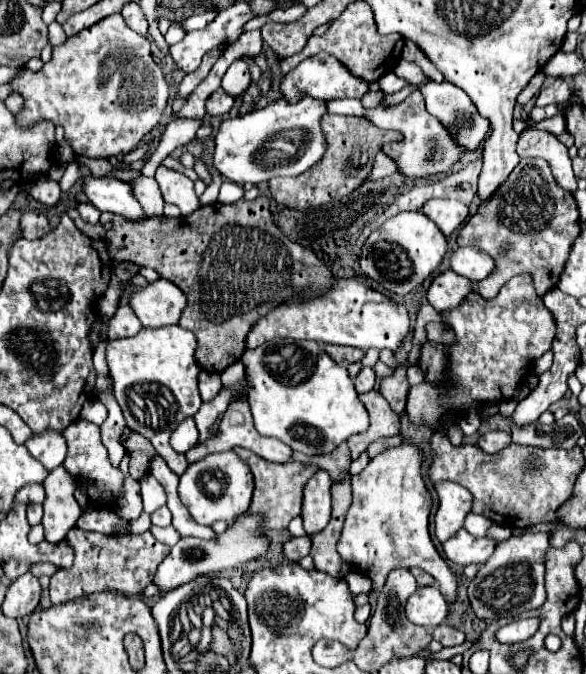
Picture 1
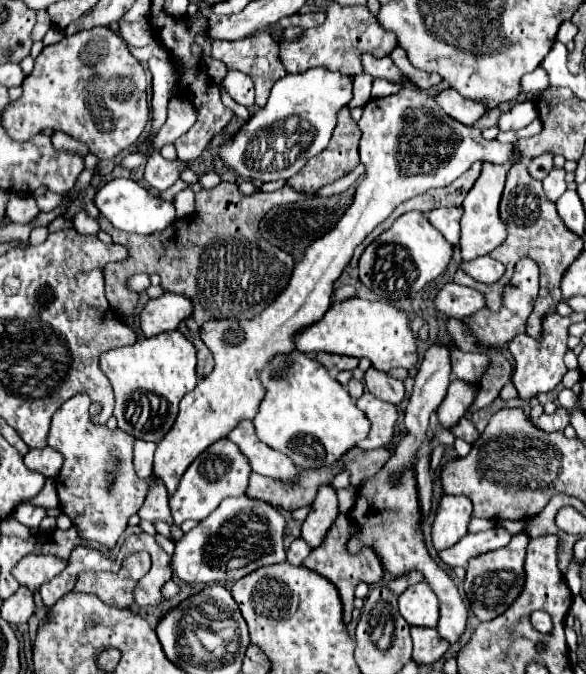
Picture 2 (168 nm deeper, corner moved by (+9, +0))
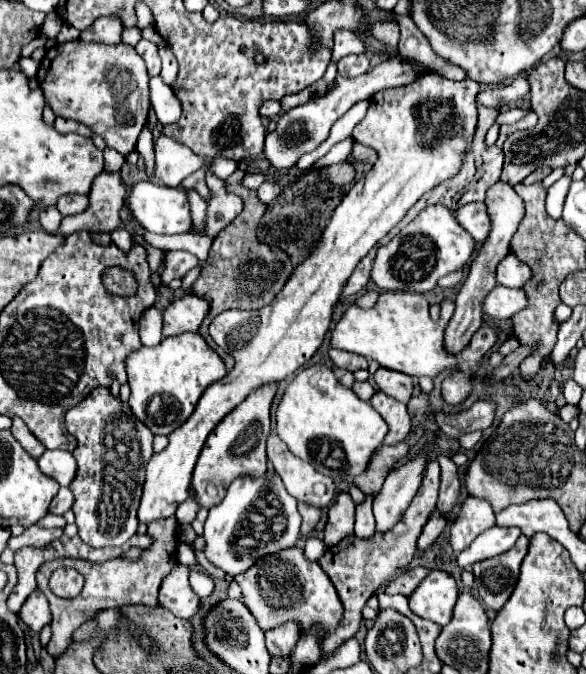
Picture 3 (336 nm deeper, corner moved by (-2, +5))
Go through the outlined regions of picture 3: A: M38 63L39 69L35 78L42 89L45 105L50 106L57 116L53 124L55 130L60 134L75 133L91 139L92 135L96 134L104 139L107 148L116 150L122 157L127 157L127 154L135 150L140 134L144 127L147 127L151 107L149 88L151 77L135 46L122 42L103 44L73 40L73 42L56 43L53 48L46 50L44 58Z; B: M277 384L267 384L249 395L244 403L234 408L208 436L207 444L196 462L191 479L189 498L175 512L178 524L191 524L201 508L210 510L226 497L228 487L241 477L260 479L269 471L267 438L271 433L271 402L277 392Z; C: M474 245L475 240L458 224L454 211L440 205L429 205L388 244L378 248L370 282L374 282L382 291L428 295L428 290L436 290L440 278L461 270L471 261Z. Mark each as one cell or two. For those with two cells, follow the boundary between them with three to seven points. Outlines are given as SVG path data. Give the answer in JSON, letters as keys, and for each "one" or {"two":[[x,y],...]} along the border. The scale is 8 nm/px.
{"A":{"two":[[57,117],[61,116],[80,121],[93,133]]},"B":"one","C":"one"}

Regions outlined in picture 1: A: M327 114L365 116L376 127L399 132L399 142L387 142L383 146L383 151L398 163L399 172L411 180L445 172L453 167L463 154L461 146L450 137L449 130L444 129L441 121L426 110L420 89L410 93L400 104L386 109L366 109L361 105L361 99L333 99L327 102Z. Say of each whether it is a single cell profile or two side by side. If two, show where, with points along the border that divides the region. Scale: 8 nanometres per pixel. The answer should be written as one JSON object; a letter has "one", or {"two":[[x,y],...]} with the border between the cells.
{"A":"one"}

